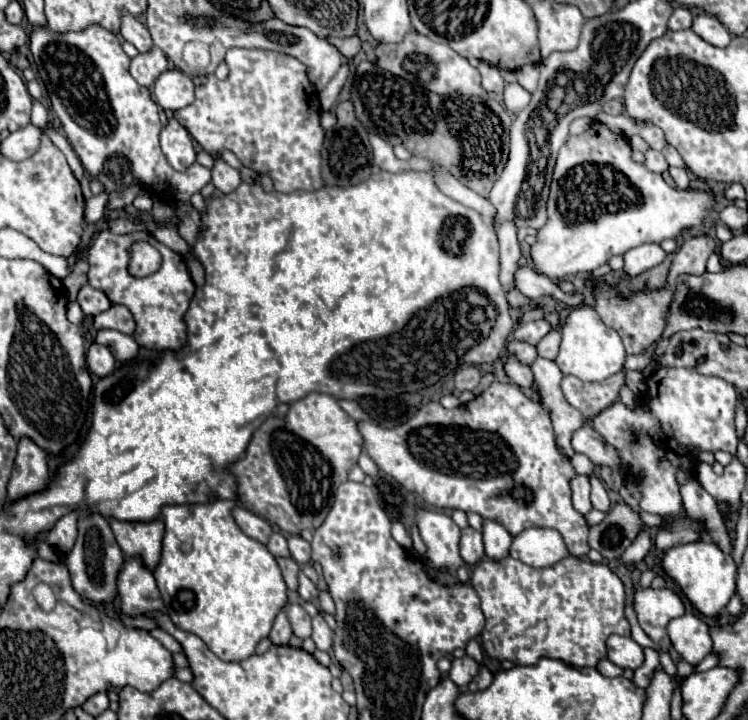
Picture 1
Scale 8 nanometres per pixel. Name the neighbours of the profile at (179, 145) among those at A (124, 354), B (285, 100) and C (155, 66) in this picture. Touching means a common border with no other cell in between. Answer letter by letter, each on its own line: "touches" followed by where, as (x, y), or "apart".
A: apart
B: touches (186, 130)
C: apart

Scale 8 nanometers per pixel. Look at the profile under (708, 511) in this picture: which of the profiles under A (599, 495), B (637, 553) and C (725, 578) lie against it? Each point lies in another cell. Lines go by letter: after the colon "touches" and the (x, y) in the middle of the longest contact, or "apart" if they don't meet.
A: apart
B: apart
C: touches (717, 546)

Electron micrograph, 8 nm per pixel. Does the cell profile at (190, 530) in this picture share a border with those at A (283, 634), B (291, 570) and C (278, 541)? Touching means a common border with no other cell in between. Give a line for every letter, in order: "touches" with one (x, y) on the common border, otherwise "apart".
A: touches (273, 621)
B: touches (281, 574)
C: touches (269, 551)

